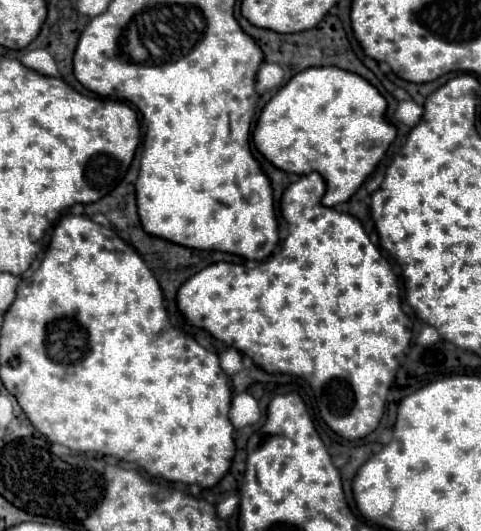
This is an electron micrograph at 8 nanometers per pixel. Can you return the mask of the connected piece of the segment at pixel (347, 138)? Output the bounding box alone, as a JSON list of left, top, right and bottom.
[253,67,395,207]

